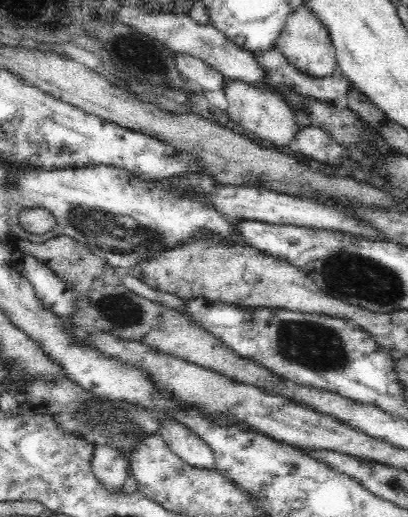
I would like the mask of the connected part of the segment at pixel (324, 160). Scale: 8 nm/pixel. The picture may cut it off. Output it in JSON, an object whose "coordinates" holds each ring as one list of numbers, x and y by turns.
{"coordinates":[[305,126,295,136,295,154,307,158,309,162,315,160,319,164,329,164,331,168,339,168,341,160,345,158,341,146,321,128]]}

